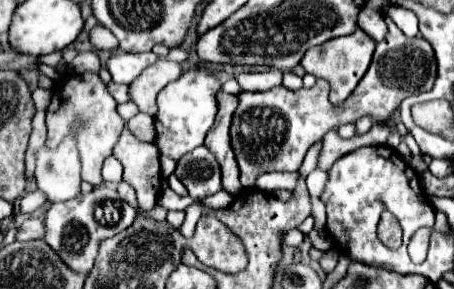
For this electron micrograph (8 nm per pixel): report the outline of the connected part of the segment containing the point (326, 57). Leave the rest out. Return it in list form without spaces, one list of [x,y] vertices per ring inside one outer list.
[[[357,27],[357,31],[347,37],[331,39],[323,45],[307,49],[305,57],[301,59],[301,65],[307,73],[321,77],[321,79],[327,79],[331,83],[331,103],[337,105],[337,103],[345,101],[351,95],[351,91],[357,87],[357,83],[361,81],[361,77],[369,69],[373,51],[375,51],[375,41],[371,37],[367,37],[367,33],[363,29]]]

